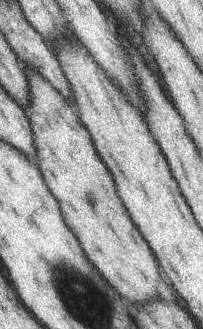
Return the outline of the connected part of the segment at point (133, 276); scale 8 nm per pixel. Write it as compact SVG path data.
M25 63L22 64L25 69L24 74L28 79L28 92L30 93L28 104L23 109L33 134L36 164L47 187L60 205L63 221L79 240L81 249L85 251L89 261L95 265L95 269L105 277L105 281L109 281L109 285L113 285L117 289L117 293L121 293L121 297L125 297L133 305L145 303L149 299L157 297L157 280L161 278L154 253L141 232L135 227L129 212L117 195L113 176L97 153L90 133L80 122L71 102L40 73L27 67Z

